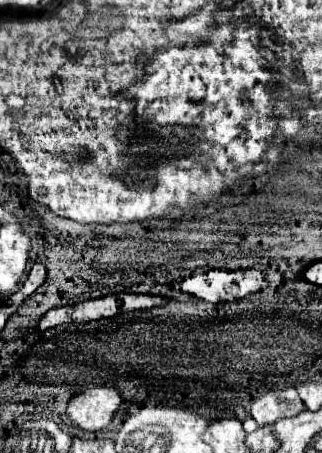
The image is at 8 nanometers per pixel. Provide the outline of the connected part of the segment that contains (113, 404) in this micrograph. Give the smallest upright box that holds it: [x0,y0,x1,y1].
[68,388,120,432]

